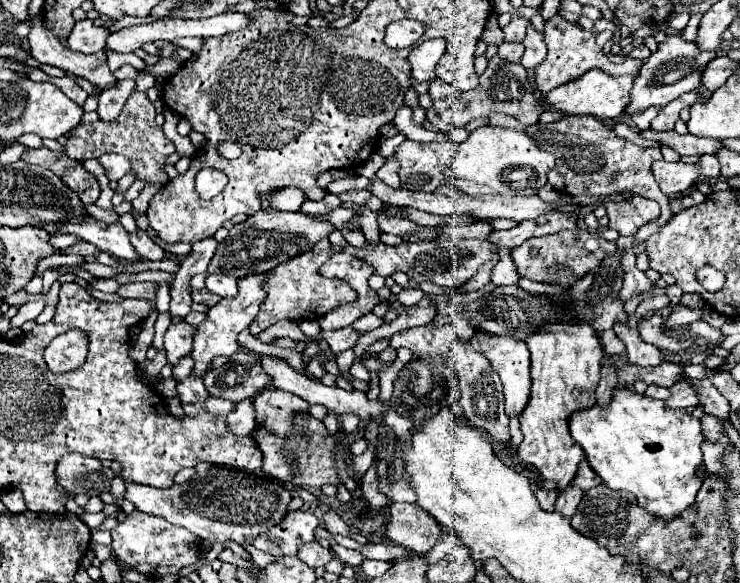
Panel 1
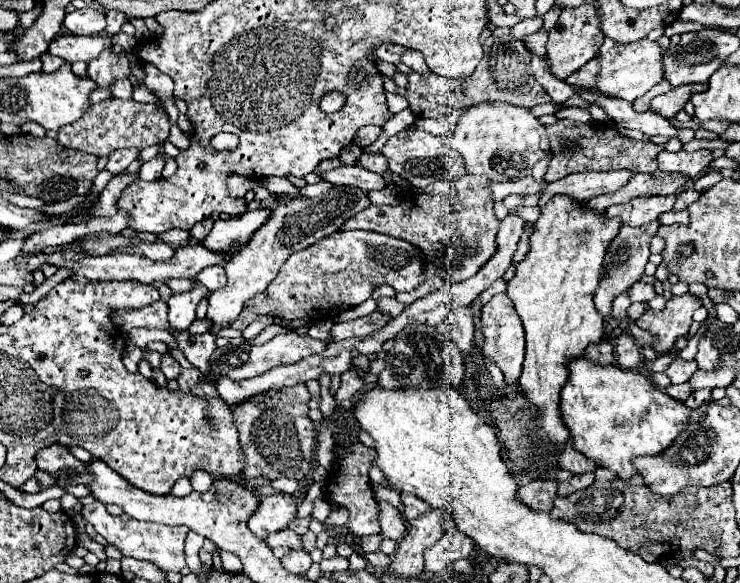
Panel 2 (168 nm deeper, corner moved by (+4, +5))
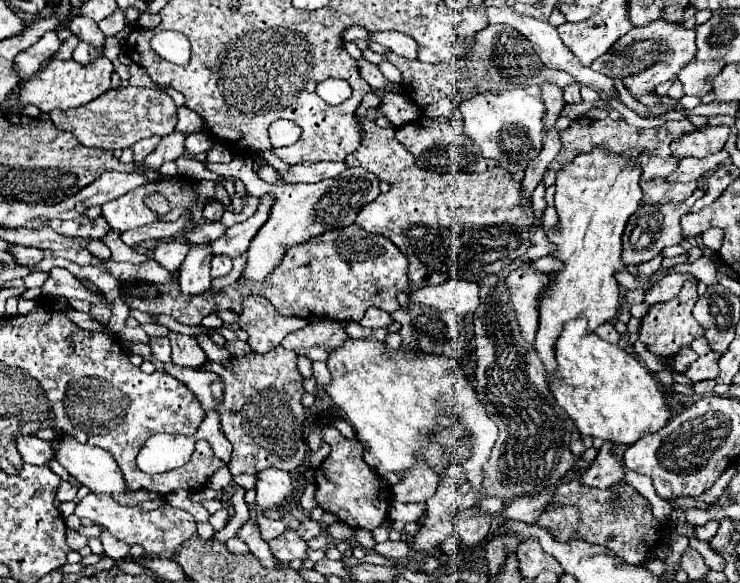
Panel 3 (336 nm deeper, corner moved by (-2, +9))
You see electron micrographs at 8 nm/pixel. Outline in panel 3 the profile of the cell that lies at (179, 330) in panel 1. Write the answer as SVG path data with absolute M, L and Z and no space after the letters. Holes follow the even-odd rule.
M192 245L190 253L180 265L180 291L184 295L202 295L210 289L210 249L206 245Z

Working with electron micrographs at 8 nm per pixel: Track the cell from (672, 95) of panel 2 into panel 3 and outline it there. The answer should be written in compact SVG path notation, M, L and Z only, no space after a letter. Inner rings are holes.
M688 63L680 73L678 79L684 85L684 95L694 95L694 97L704 97L710 93L710 83L708 79L718 75L722 65L702 65L702 63Z

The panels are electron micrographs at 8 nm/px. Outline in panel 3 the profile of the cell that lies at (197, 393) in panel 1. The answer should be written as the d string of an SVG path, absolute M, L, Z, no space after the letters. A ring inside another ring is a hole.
M152 339L150 351L152 351L154 359L158 359L162 363L170 363L170 341L168 339Z

